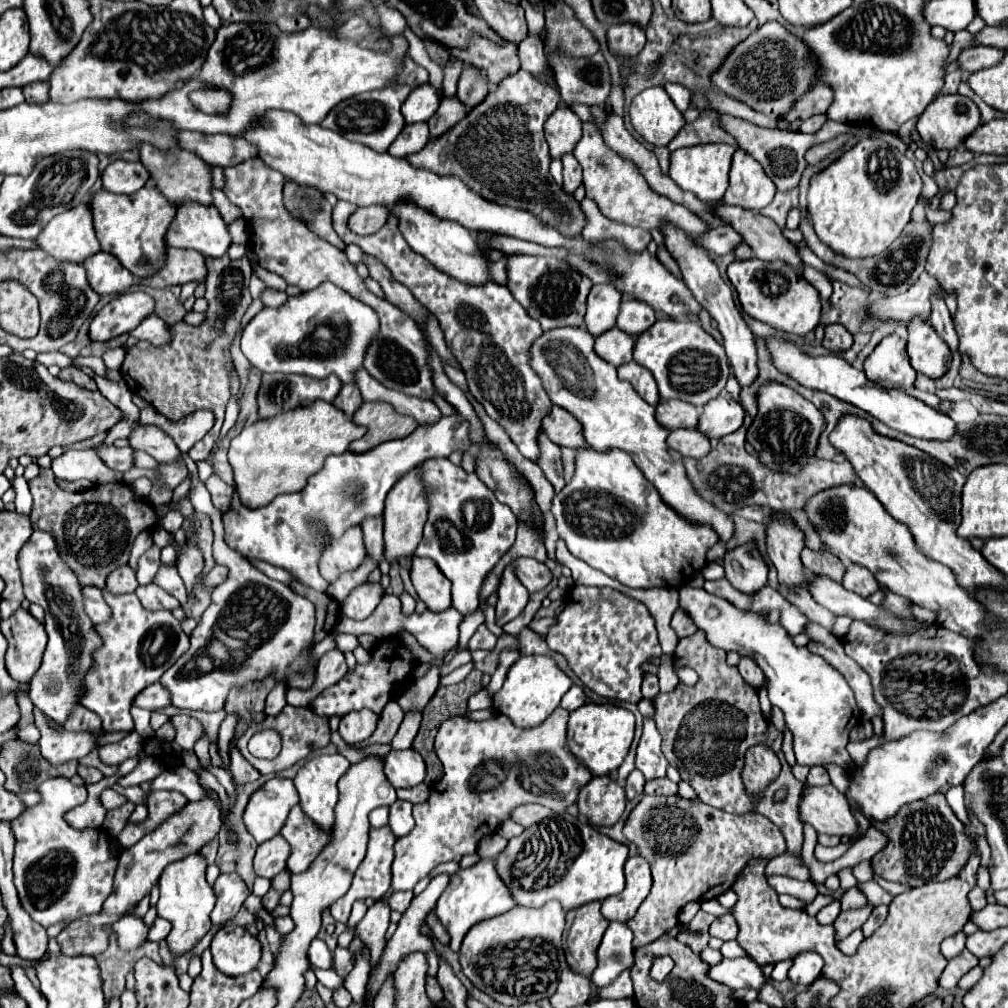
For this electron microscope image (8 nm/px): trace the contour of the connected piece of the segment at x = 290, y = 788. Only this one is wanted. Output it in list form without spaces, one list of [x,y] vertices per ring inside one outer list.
[[[271,778],[249,800],[245,808],[245,824],[253,838],[261,844],[277,836],[291,812],[299,804],[299,794],[289,778]]]

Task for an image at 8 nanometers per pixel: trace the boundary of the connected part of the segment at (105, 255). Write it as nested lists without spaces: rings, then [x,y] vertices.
[[[97,252],[95,256],[87,258],[83,264],[87,268],[89,284],[97,294],[125,292],[135,282],[131,272],[127,272],[119,264],[119,260],[109,252]]]

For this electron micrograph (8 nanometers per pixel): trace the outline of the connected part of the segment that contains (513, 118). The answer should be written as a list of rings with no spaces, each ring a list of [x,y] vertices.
[[[519,70],[499,82],[497,90],[489,92],[487,100],[473,108],[443,138],[431,140],[419,154],[407,160],[435,174],[455,174],[473,192],[487,196],[487,200],[527,208],[541,220],[547,220],[547,224],[567,232],[567,236],[579,236],[585,224],[581,206],[549,178],[551,156],[547,156],[543,124],[555,112],[559,100],[555,80],[539,82],[535,76]]]

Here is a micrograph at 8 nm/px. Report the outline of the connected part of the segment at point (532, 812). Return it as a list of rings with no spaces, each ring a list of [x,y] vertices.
[[[525,804],[525,806],[515,808],[515,810],[509,814],[509,818],[511,818],[513,822],[521,824],[523,828],[529,828],[531,824],[543,820],[543,818],[549,816],[549,814],[551,814],[551,810],[547,810],[547,808],[539,806],[539,804]]]

